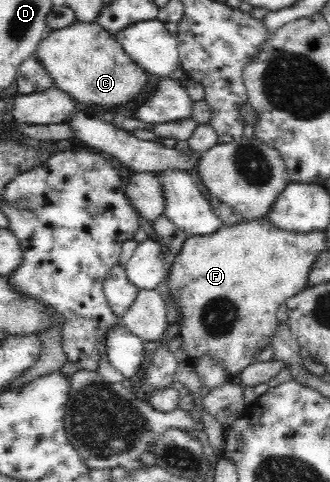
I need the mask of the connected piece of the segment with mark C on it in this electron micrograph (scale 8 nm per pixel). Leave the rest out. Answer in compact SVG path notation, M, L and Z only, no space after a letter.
M75 22L60 30L47 31L34 56L52 77L53 86L82 104L120 106L132 100L148 84L148 73L132 61L115 35L100 25Z

